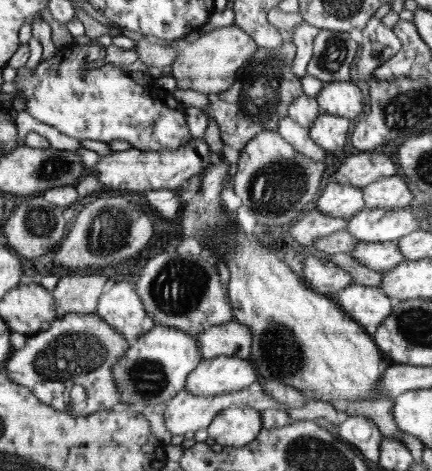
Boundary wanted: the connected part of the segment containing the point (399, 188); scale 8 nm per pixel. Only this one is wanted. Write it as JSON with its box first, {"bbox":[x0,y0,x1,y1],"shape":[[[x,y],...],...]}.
{"bbox":[362,173,414,208],"shape":[[[397,173],[392,177],[380,178],[362,188],[365,208],[404,208],[410,205],[414,195],[407,181]]]}

